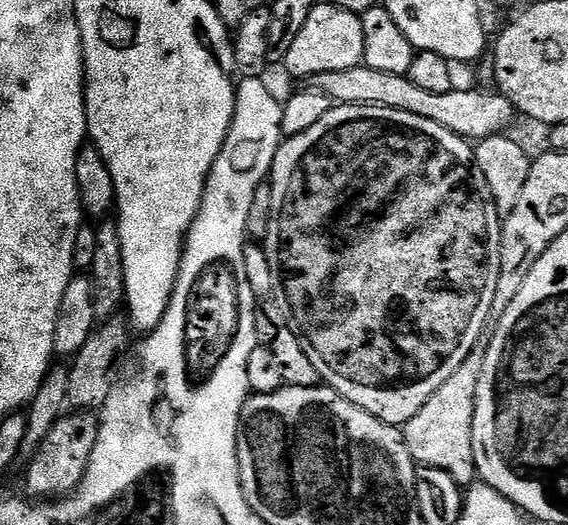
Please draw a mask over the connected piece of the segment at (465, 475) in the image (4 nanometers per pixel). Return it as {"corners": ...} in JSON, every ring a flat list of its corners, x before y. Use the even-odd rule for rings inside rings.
{"corners":[[480,339,474,346,474,350,470,350,470,354,466,354,466,362,462,362,462,366,458,366,458,370,454,370,454,374,450,374,450,378,446,378,446,382,442,382,442,386,438,386,438,390,434,390,434,394,430,394,426,406,422,406,422,410,418,410,418,414,414,414,414,418,410,418,402,426,404,445,406,450,410,450,412,459,416,461,417,465,442,470,446,474,450,474,450,478,454,478,454,482,461,486,471,485,478,476,474,462,472,423,474,422,474,406,478,394,478,378,482,374,487,349,488,340]]}

